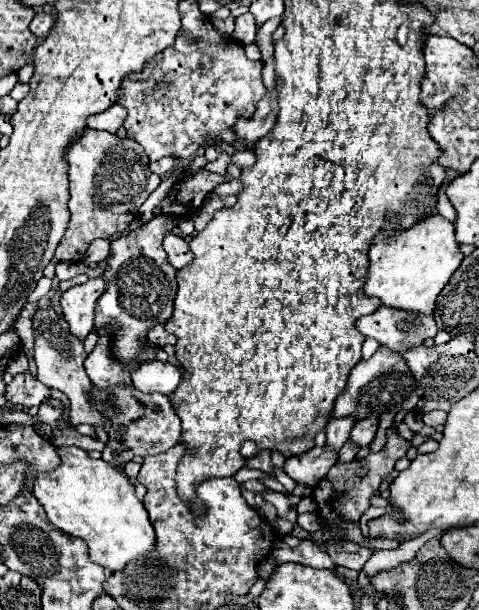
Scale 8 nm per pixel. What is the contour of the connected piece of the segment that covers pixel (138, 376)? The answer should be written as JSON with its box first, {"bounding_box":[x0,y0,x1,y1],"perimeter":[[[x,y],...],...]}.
{"bounding_box":[132,360,182,396],"perimeter":[[[160,360],[142,362],[136,370],[132,370],[132,384],[140,392],[162,392],[168,396],[176,390],[180,378],[182,374],[174,364]]]}

